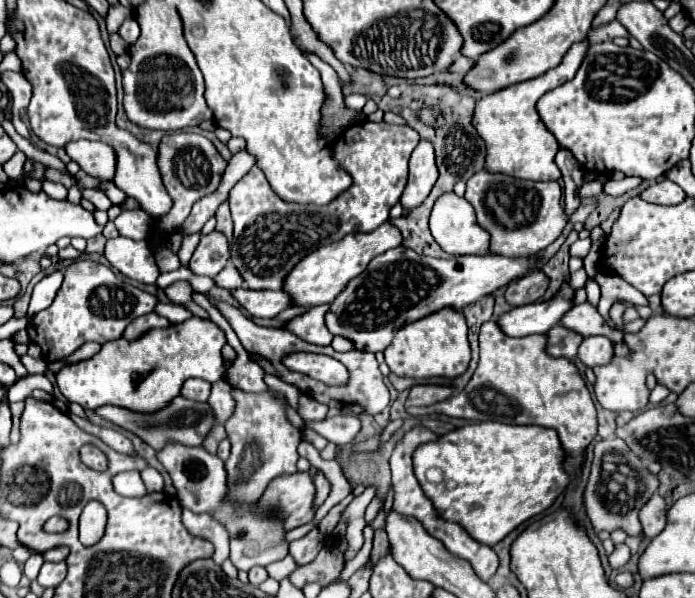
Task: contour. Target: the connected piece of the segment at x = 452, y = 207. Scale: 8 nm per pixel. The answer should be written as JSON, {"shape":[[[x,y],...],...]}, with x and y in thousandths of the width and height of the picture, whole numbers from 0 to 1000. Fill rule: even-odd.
{"shape":[[[642,321],[624,338],[624,348],[619,358],[619,388],[622,388],[624,401],[633,408],[633,415],[650,428],[705,425],[702,421],[705,395],[699,391],[699,385],[694,385],[688,378],[685,361],[682,361],[682,348],[668,331],[656,328],[653,321]]]}

